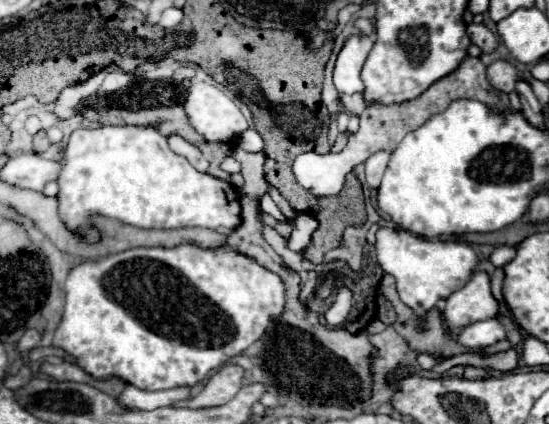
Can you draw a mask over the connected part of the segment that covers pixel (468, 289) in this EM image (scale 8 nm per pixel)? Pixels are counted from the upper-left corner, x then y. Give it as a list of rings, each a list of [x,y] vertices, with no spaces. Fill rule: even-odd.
[[[477,270],[461,290],[453,292],[447,298],[447,306],[443,310],[447,332],[451,336],[457,336],[465,326],[473,322],[495,318],[497,310],[497,300],[489,290],[489,276]]]

